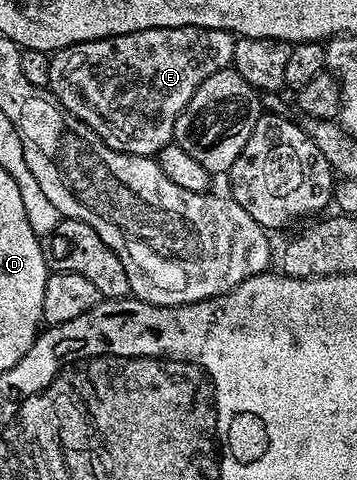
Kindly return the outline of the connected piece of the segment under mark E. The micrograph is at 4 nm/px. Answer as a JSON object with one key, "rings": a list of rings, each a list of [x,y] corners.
{"rings":[[[154,28],[86,40],[51,56],[49,91],[113,150],[154,157],[172,143],[175,123],[197,86],[228,67],[236,37],[220,28]]]}

